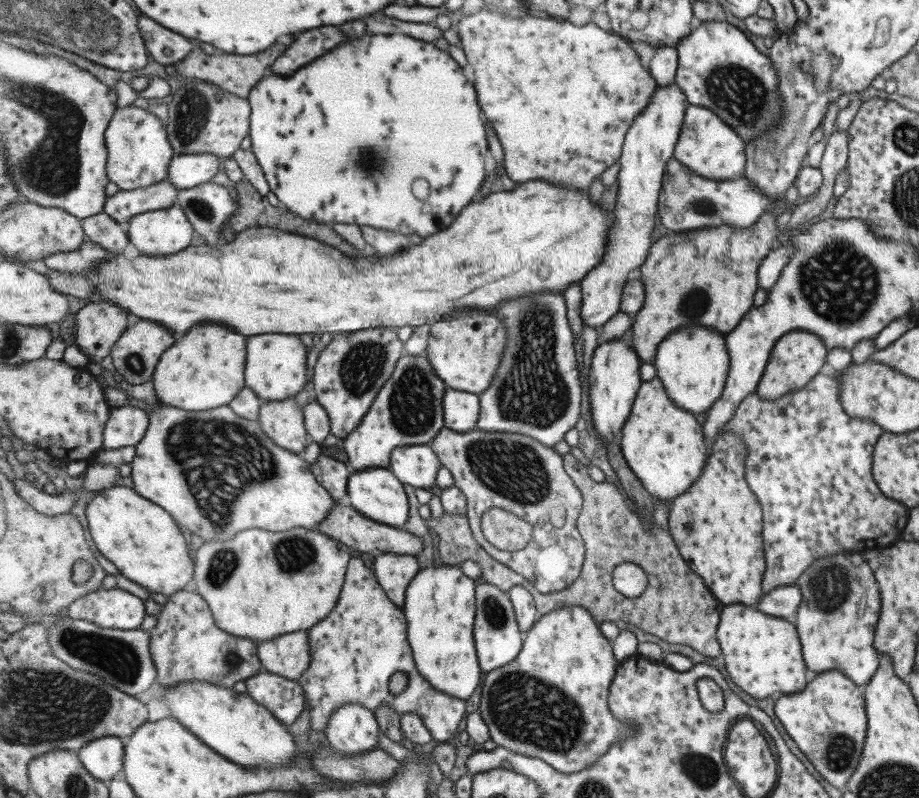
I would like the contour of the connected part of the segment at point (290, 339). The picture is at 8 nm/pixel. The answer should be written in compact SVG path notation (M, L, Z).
M269 333L250 337L247 343L246 386L265 402L294 397L309 382L308 352L309 349L301 342L299 335Z

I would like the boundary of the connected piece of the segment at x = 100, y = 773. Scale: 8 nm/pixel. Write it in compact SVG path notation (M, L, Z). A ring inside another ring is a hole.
M114 735L91 741L78 751L91 775L108 782L124 771L126 758L125 739Z

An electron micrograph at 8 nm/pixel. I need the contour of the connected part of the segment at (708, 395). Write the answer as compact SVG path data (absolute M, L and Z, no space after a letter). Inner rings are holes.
M688 326L671 333L659 345L654 362L670 398L686 411L708 412L726 389L730 377L730 349L728 335L709 326Z

